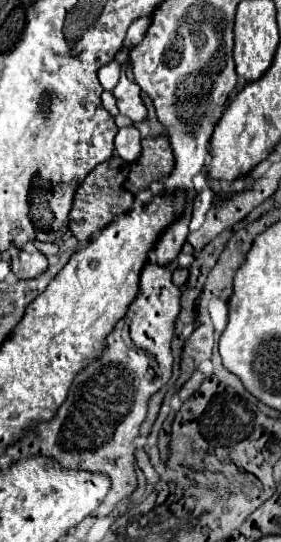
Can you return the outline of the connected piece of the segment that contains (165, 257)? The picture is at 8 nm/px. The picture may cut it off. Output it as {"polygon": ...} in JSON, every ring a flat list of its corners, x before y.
{"polygon":[[189,203,189,207,185,207,185,215,181,215,159,239,159,243,155,245,155,253,153,259,157,265,165,267,171,265,173,261,177,261,177,255,181,253,181,247,189,235,189,221,191,221,191,207,193,203]]}

